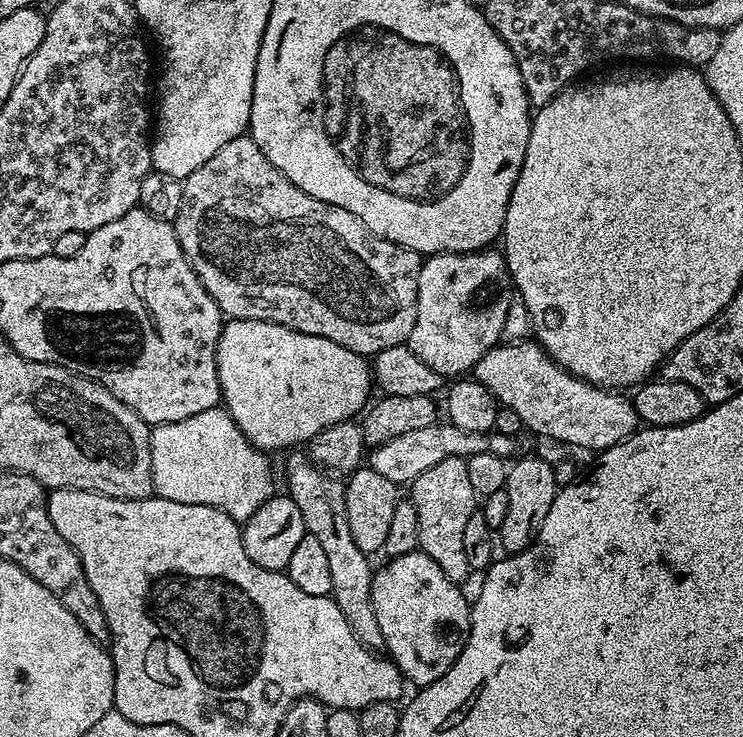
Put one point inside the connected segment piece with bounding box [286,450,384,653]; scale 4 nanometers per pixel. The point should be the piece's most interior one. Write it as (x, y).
(320, 495)

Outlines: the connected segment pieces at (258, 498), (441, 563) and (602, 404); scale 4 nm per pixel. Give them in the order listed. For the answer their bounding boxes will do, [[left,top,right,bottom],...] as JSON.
[[151,406,274,522],[410,456,478,585],[474,338,641,454]]

